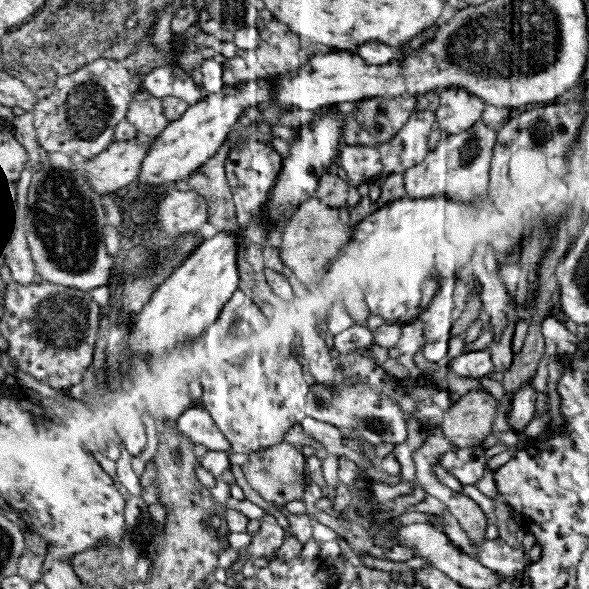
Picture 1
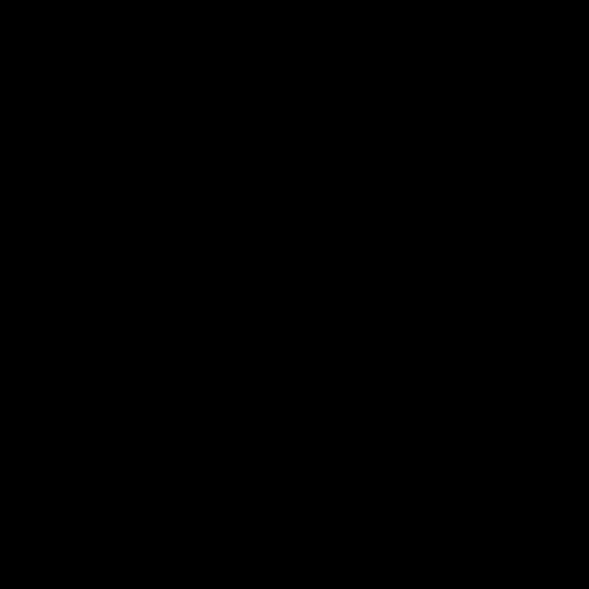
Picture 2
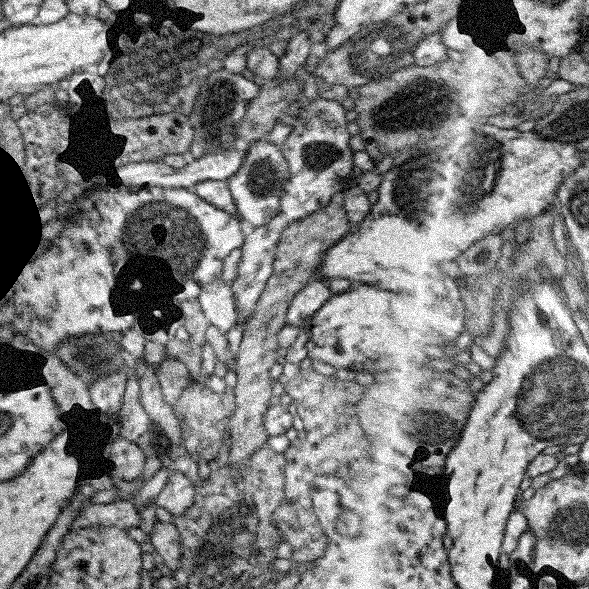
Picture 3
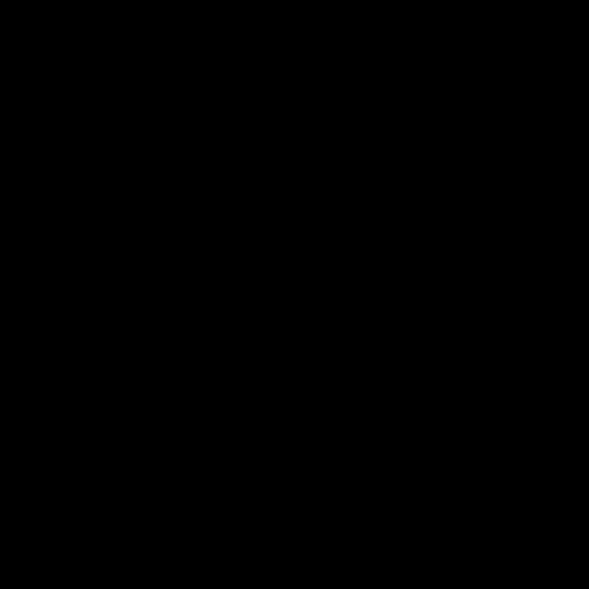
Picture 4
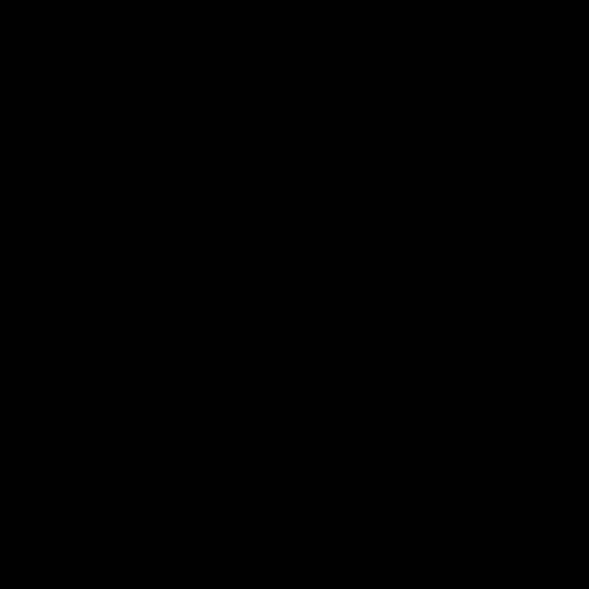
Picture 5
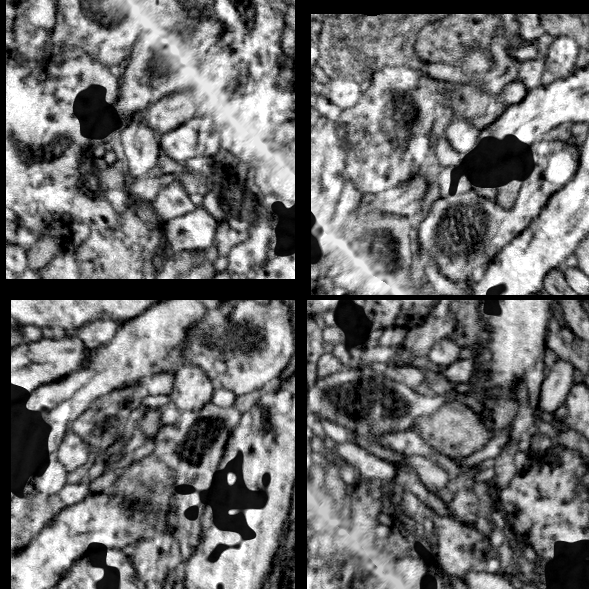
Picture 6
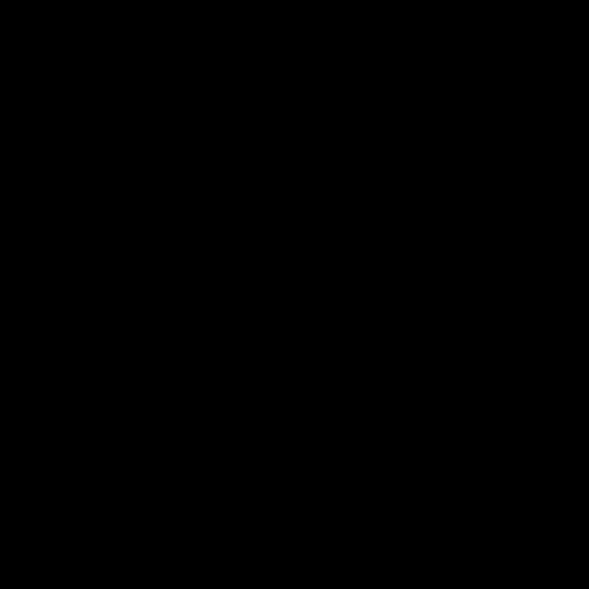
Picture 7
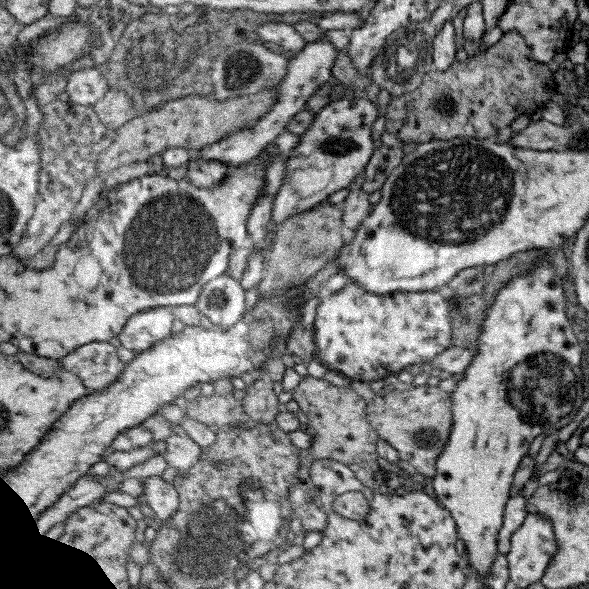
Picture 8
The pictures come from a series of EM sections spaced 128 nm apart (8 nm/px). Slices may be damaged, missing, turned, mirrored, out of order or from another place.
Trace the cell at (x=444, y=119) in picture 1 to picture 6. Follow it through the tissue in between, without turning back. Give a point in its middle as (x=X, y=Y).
(x=194, y=389)

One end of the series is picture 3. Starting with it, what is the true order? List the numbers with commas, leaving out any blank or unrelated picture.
3, 8, 6, 1

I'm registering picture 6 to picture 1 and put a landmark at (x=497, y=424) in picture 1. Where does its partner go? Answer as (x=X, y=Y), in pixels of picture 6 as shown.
(x=506, y=428)

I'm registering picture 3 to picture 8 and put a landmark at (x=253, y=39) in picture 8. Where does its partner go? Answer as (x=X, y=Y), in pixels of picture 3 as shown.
(x=225, y=63)

